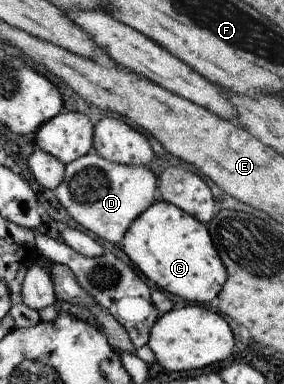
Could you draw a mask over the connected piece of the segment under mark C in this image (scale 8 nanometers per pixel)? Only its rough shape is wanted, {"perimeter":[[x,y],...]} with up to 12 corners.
{"perimeter":[[164,200],[125,232],[159,290],[209,303],[227,281],[206,224]]}

